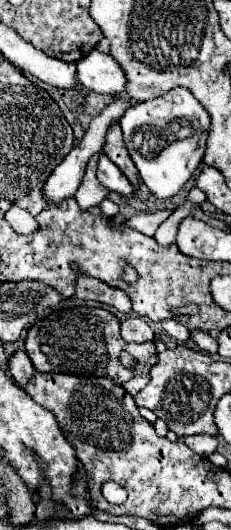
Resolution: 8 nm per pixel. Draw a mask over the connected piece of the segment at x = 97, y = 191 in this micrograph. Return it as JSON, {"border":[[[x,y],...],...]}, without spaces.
{"border":[[[101,154],[91,156],[89,166],[87,166],[87,170],[85,170],[85,176],[83,176],[83,182],[81,182],[81,186],[79,186],[77,194],[75,194],[75,200],[77,200],[77,204],[79,204],[81,210],[89,210],[89,208],[99,206],[99,202],[101,202],[101,200],[107,196],[107,192],[109,192],[109,190],[105,190],[105,188],[97,182],[97,176],[95,176],[99,156],[101,156]]]}

